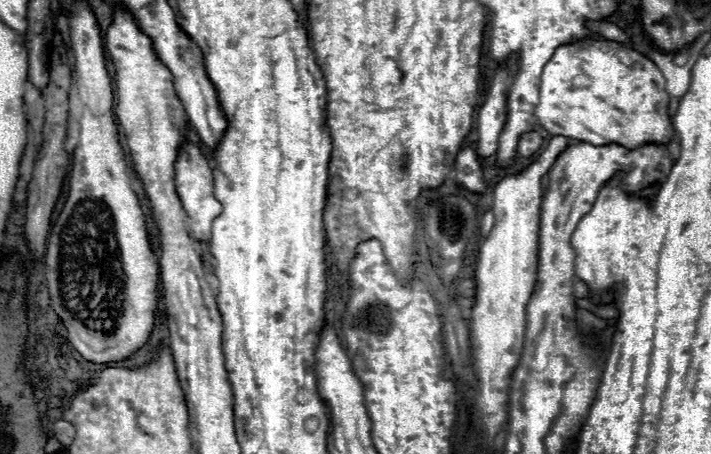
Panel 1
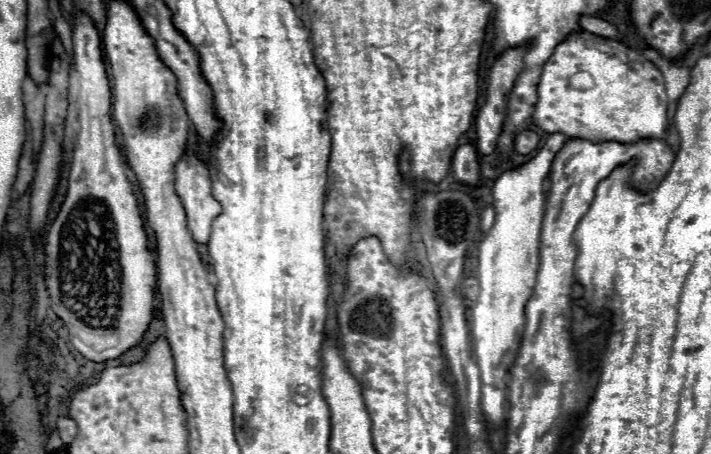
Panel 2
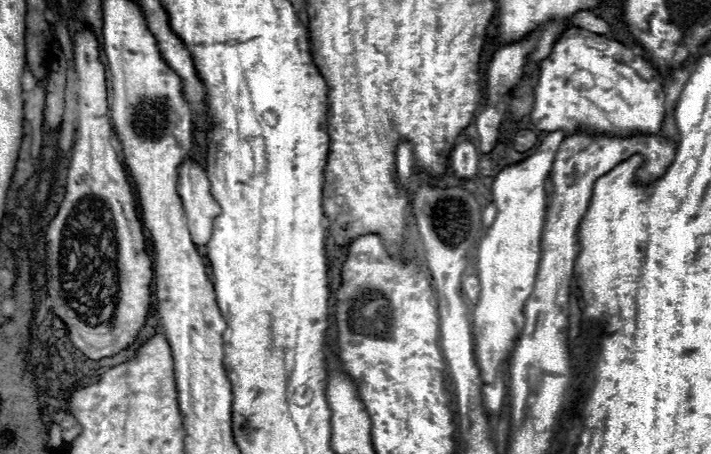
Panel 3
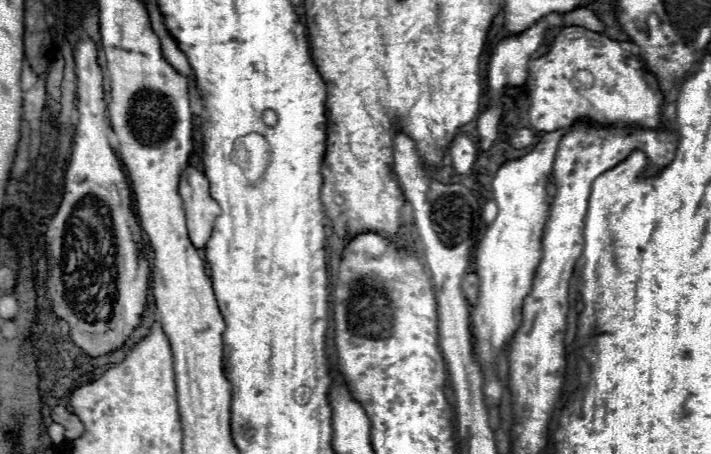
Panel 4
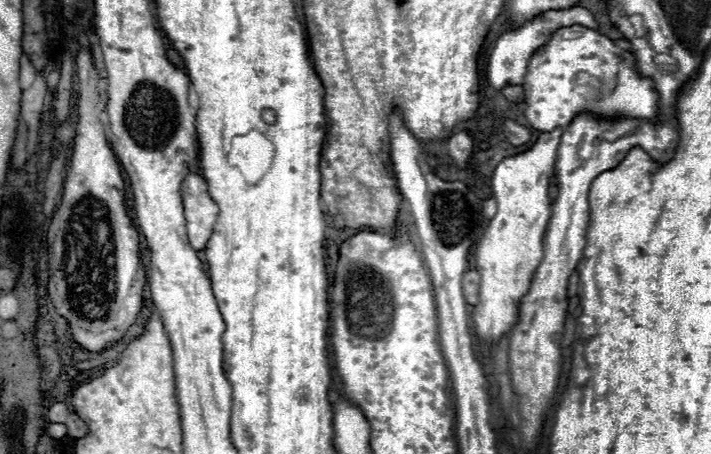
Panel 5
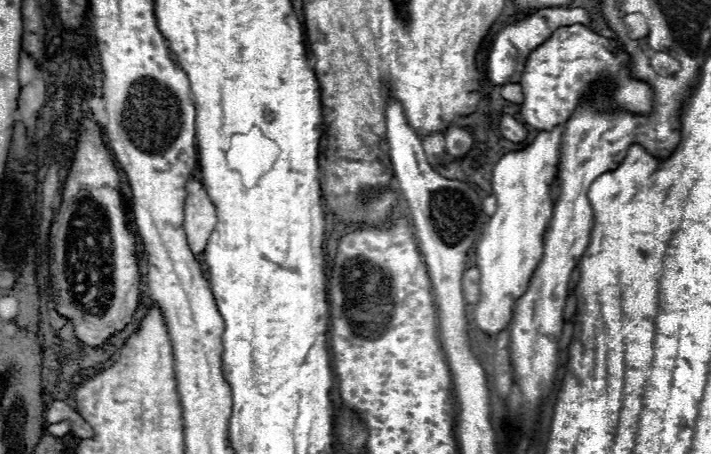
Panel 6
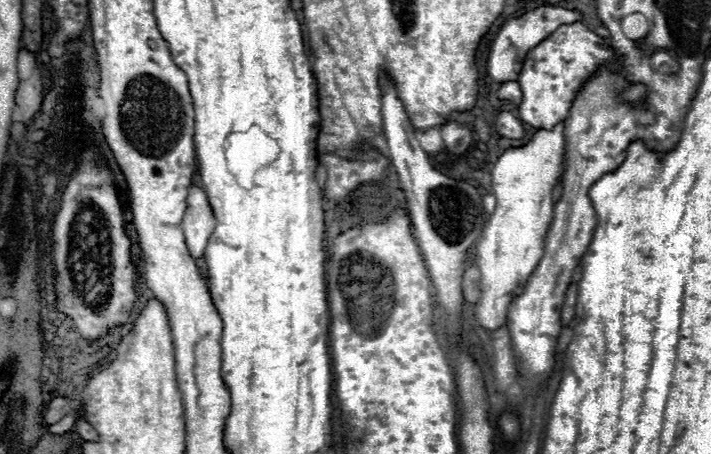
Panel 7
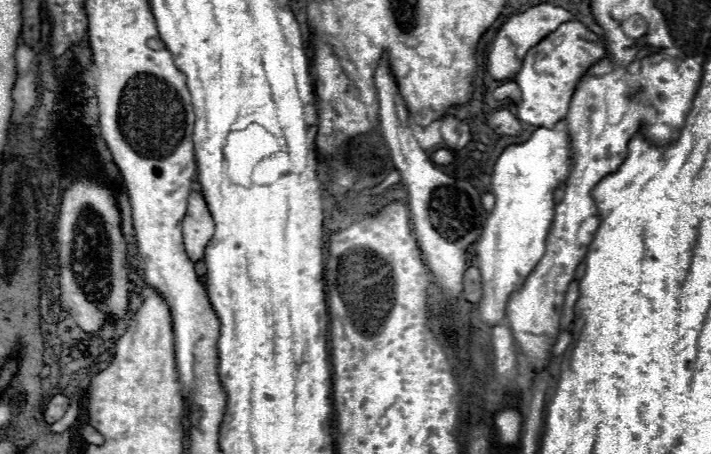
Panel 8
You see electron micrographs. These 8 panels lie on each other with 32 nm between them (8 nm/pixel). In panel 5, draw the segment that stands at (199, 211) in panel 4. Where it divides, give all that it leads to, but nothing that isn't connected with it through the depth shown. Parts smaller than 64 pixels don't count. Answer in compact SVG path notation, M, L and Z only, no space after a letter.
M190 172L184 178L182 198L190 246L194 246L194 250L204 250L218 216L218 206L208 194L206 180L196 172Z

